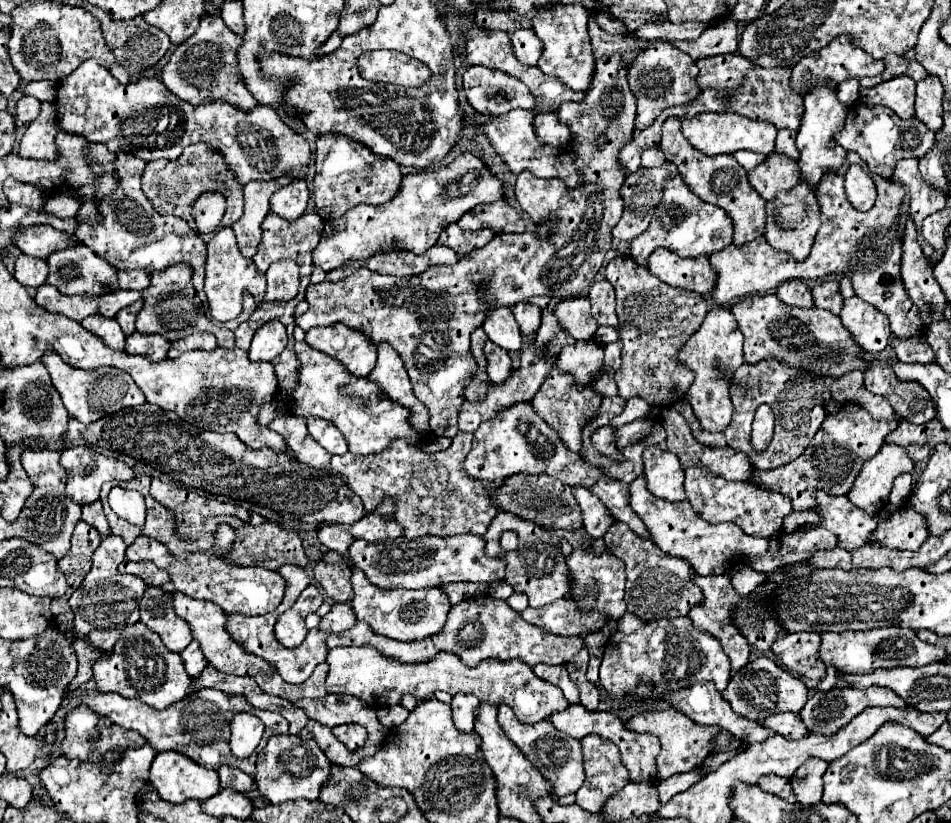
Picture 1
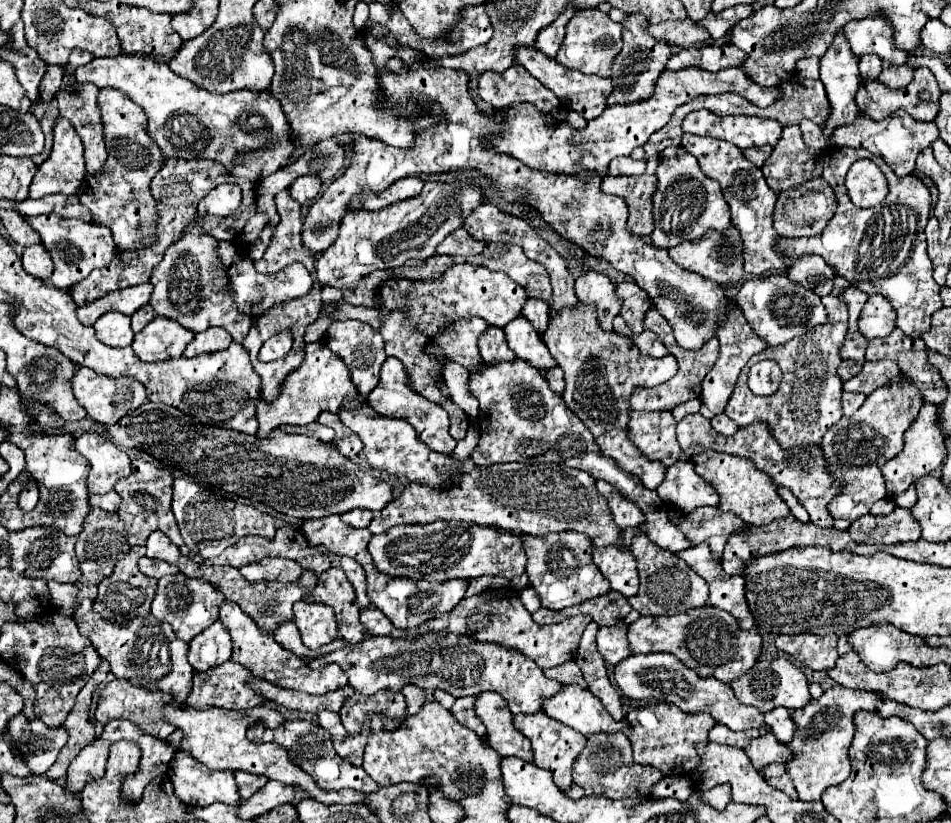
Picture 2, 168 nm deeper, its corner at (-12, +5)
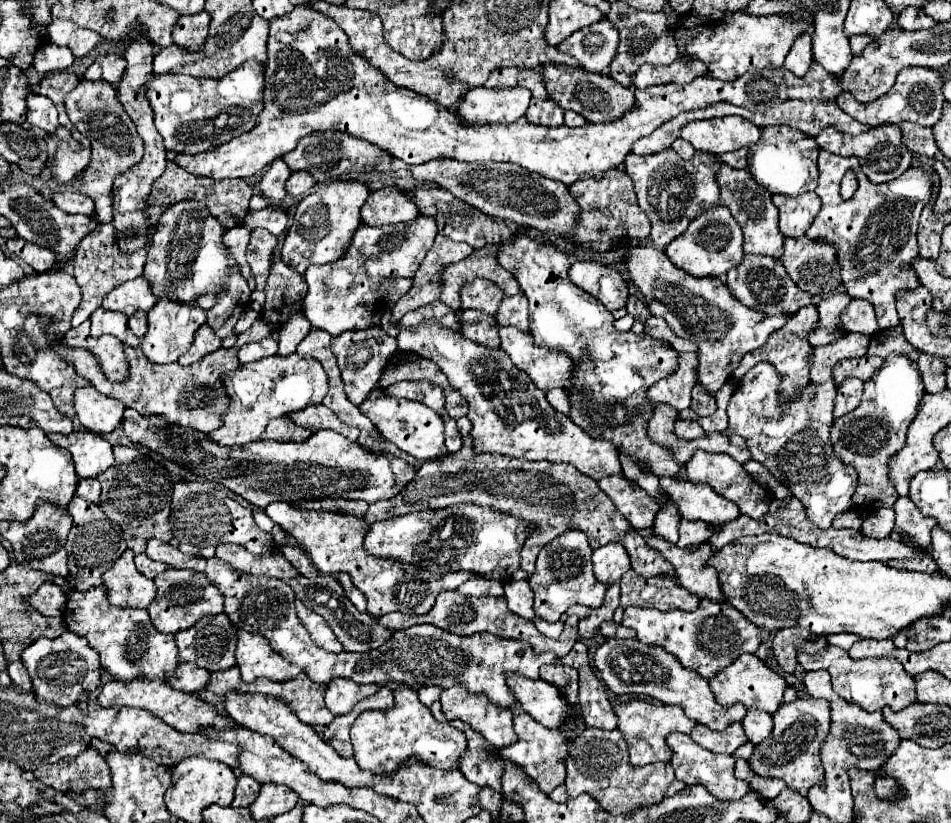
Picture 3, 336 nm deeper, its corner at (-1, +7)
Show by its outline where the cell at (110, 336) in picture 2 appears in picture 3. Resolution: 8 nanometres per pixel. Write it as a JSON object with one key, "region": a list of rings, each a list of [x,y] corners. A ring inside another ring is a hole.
{"region":[[[96,309],[90,317],[92,321],[92,337],[100,337],[100,335],[114,335],[118,337],[122,343],[128,343],[132,347],[138,347],[138,337],[134,333],[130,333],[126,321],[128,317],[122,313],[114,313],[114,311],[106,311],[106,309]]]}

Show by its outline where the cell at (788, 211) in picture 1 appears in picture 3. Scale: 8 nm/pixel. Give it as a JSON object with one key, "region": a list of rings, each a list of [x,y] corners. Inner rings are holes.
{"region":[[[814,191],[798,197],[772,195],[772,201],[780,211],[780,231],[792,239],[804,237],[820,211],[820,199]]]}

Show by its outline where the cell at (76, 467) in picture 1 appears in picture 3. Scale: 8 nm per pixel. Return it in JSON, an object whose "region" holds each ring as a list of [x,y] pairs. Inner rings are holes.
{"region":[[[72,431],[70,435],[48,435],[58,447],[72,453],[76,473],[80,479],[94,479],[114,465],[112,445],[98,433],[92,431]]]}

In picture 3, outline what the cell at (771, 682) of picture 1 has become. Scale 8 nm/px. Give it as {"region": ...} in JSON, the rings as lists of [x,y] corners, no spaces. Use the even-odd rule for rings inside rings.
{"region":[[[744,653],[742,657],[738,657],[738,661],[734,661],[722,673],[718,673],[718,677],[710,681],[710,687],[720,705],[732,705],[738,701],[746,705],[746,709],[764,709],[768,713],[774,713],[784,703],[784,691],[788,685],[786,685],[786,679],[778,675],[772,667],[768,667],[762,659],[758,659],[756,655]]]}

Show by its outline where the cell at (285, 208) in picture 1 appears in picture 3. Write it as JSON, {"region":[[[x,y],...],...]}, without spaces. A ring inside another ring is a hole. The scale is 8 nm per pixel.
{"region":[[[296,171],[296,173],[292,173],[290,179],[286,181],[286,191],[288,191],[288,195],[292,195],[292,197],[302,197],[302,195],[306,195],[306,191],[308,191],[314,183],[316,183],[316,181],[314,181],[310,175],[306,175],[304,171]]]}

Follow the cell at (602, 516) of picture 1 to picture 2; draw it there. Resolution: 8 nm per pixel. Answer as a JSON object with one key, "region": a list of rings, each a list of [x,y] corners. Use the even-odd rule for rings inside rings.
{"region":[[[597,481],[597,489],[599,493],[609,501],[609,507],[615,515],[615,525],[621,527],[621,529],[627,529],[627,527],[639,527],[645,517],[641,513],[641,509],[637,505],[633,505],[633,501],[625,499],[617,489],[613,489],[609,483],[605,481]]]}

